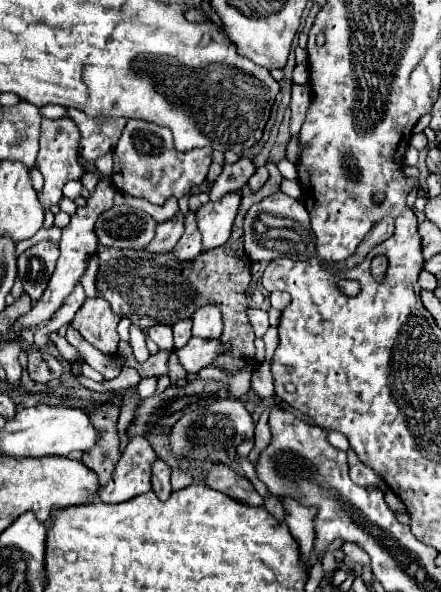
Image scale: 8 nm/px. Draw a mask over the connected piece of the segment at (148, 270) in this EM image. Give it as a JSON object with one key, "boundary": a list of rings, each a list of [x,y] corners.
{"boundary":[[[267,162],[269,180],[263,188],[251,194],[243,188],[243,198],[239,206],[239,214],[233,224],[231,238],[219,246],[219,250],[201,252],[195,262],[175,262],[173,254],[147,254],[145,250],[115,250],[115,248],[99,248],[99,274],[97,274],[97,288],[117,288],[117,296],[121,296],[121,316],[131,314],[131,322],[141,328],[151,328],[155,324],[173,326],[177,320],[191,318],[191,314],[203,304],[217,304],[223,314],[223,344],[227,344],[227,352],[221,354],[214,361],[215,366],[223,366],[225,370],[233,372],[241,366],[251,362],[255,352],[253,340],[255,334],[251,324],[247,322],[247,288],[251,284],[251,260],[243,250],[243,218],[251,204],[269,198],[271,194],[279,192],[283,176],[279,174],[273,162]]]}

